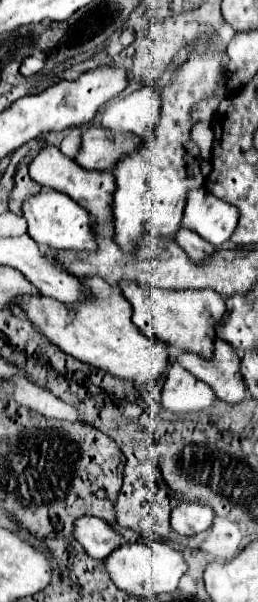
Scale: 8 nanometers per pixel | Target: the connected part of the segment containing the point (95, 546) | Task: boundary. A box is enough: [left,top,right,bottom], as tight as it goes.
[74,517,124,561]

